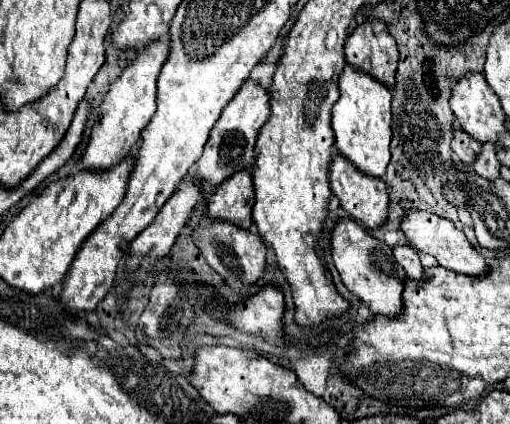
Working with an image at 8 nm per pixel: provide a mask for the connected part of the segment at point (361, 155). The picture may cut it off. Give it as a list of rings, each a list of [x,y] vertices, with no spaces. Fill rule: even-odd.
[[[346,66],[346,70],[340,76],[340,100],[334,104],[332,108],[332,130],[336,136],[336,150],[338,154],[342,154],[348,162],[354,164],[354,168],[366,176],[372,178],[382,178],[386,174],[386,166],[390,162],[390,140],[392,140],[392,130],[390,130],[390,90],[386,86],[382,86],[380,82],[376,82],[372,76],[354,70],[350,66]]]

